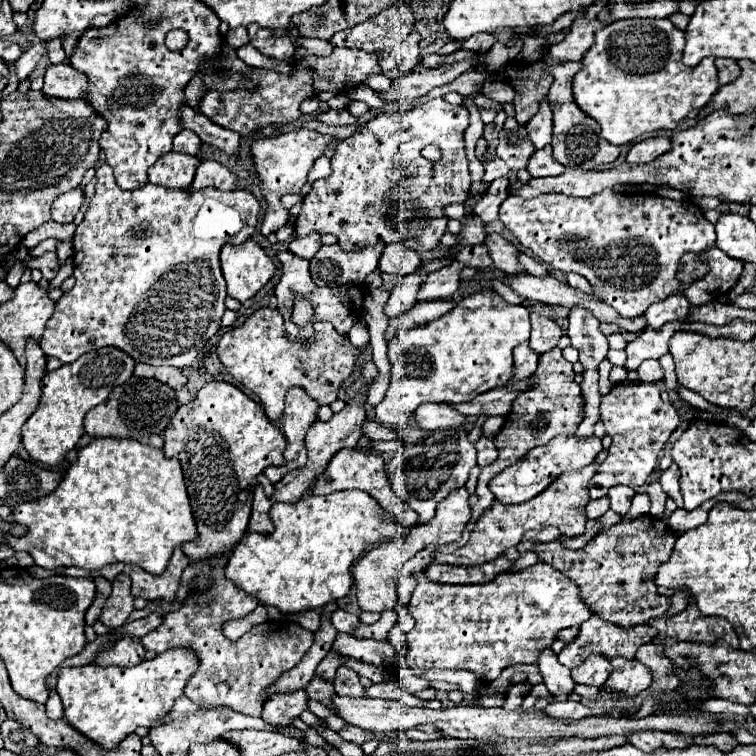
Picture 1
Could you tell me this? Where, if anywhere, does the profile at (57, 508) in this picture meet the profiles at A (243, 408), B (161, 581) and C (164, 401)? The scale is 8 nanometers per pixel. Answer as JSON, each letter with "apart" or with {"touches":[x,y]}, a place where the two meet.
{"A":{"touches":[187,494]},"B":{"touches":[155,573]},"C":{"touches":[119,437]}}

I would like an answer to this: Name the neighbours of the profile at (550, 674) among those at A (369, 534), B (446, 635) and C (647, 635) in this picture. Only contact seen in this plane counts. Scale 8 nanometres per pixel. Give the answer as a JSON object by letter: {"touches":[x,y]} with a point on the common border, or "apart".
{"A":"apart","B":{"touches":[540,652]},"C":{"touches":[562,663]}}

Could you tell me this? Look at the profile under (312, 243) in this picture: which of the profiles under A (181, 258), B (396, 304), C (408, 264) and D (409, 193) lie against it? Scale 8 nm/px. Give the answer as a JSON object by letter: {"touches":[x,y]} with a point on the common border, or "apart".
{"A":"apart","B":"apart","C":"apart","D":{"touches":[308,234]}}

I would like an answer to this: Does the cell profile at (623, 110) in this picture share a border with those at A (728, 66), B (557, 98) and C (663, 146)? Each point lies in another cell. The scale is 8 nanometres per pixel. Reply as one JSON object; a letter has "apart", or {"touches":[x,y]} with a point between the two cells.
{"A":{"touches":[717,71]},"B":{"touches":[584,111]},"C":{"touches":[641,137]}}

